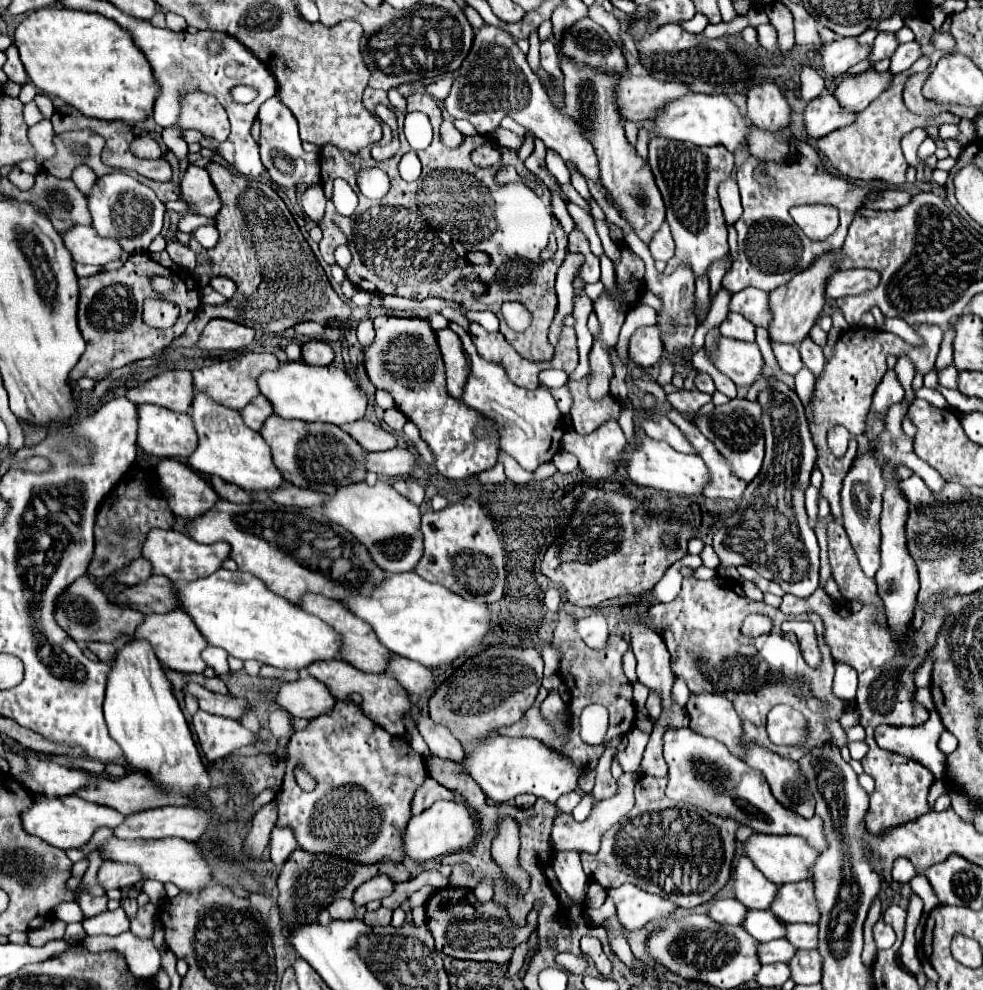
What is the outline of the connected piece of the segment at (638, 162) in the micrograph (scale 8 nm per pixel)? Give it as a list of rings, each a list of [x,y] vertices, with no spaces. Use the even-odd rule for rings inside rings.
[[[562,59],[560,69],[564,73],[564,91],[566,91],[566,115],[572,117],[584,129],[584,135],[594,143],[598,163],[600,163],[600,179],[608,189],[616,205],[620,207],[620,215],[634,227],[638,237],[648,243],[650,237],[664,223],[664,201],[654,183],[652,171],[648,165],[636,155],[636,151],[628,145],[624,137],[624,129],[620,125],[620,115],[614,105],[614,87],[620,77],[596,73],[592,69],[576,69],[570,61]]]

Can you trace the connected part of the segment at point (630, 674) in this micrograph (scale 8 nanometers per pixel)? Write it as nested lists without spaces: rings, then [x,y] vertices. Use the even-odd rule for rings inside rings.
[[[630,649],[626,651],[622,663],[624,663],[624,673],[626,673],[628,681],[630,681],[630,683],[636,683],[636,659],[634,659],[634,655],[632,655]]]

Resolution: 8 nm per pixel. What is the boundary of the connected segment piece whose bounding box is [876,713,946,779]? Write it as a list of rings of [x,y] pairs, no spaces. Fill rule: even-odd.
[[[930,713],[930,719],[918,727],[876,727],[876,743],[882,749],[906,755],[926,765],[936,779],[944,775],[946,755],[938,749],[938,737],[944,731],[938,713]]]

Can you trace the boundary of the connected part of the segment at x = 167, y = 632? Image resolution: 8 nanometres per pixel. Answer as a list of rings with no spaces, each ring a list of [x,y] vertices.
[[[174,609],[164,615],[156,615],[156,613],[146,615],[140,627],[136,629],[136,633],[132,635],[132,639],[148,641],[164,669],[172,669],[180,673],[202,673],[206,669],[206,663],[202,661],[200,653],[208,643],[204,637],[200,637],[200,631],[194,627],[192,619],[180,609]]]

